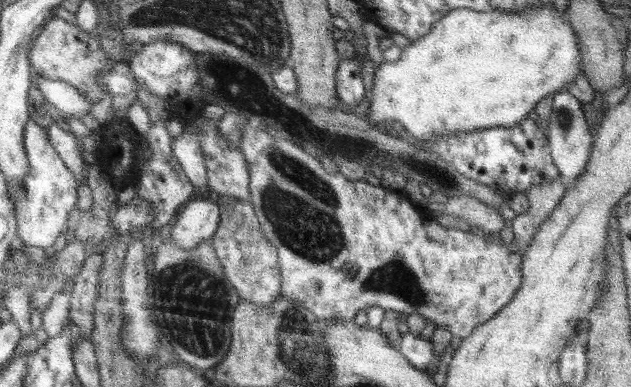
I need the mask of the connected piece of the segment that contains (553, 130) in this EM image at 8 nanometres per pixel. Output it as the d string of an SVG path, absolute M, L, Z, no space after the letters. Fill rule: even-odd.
M561 91L552 100L552 110L548 120L550 123L548 123L547 139L551 158L553 159L553 164L560 171L561 182L569 185L570 181L580 177L582 172L584 172L591 154L591 142L593 140L589 133L590 127L584 117L582 103L578 98L574 98L572 94Z

